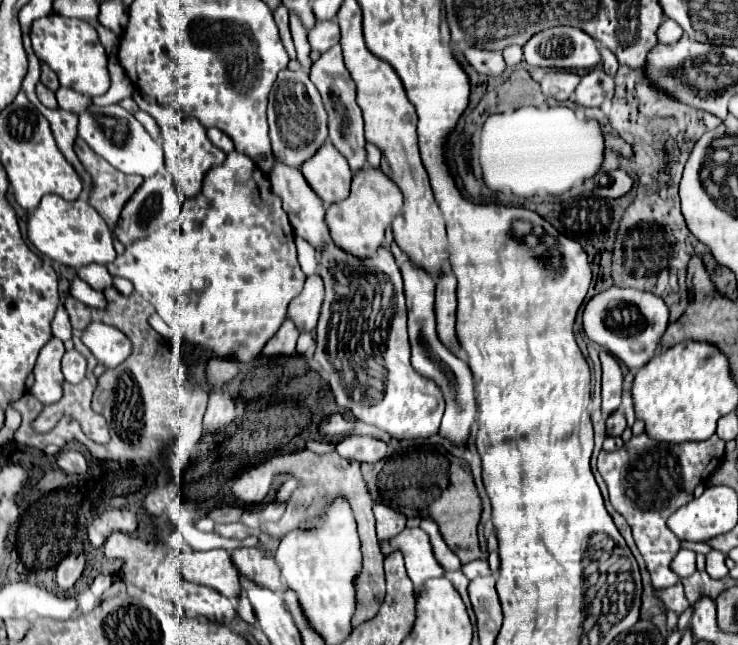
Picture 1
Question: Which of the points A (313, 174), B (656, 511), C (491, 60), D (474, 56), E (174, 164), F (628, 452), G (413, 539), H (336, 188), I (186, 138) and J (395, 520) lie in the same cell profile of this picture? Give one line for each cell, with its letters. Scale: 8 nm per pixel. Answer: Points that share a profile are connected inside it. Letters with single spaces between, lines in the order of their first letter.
A H
B F
C D
E I
G
J

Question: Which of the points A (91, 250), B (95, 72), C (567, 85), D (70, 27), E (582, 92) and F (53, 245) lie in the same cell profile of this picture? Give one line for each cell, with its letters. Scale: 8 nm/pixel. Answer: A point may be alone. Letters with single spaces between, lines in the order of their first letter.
A F
B D
C
E

